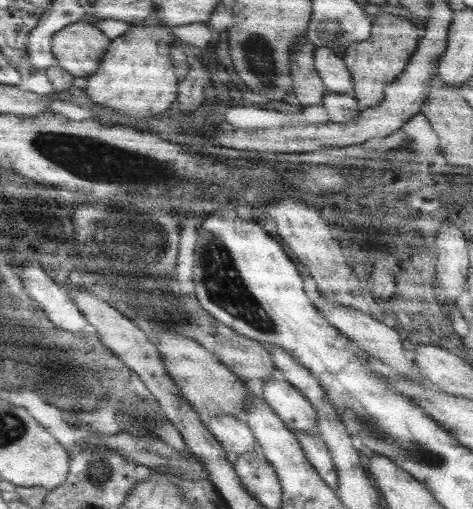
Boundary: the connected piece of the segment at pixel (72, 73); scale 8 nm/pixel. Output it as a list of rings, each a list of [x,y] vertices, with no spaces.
[[[91,19],[62,28],[54,34],[51,41],[51,49],[57,60],[57,66],[49,66],[45,71],[54,90],[71,88],[74,77],[88,78],[91,74],[94,74],[107,51],[108,45],[111,43],[111,40],[92,24]]]

